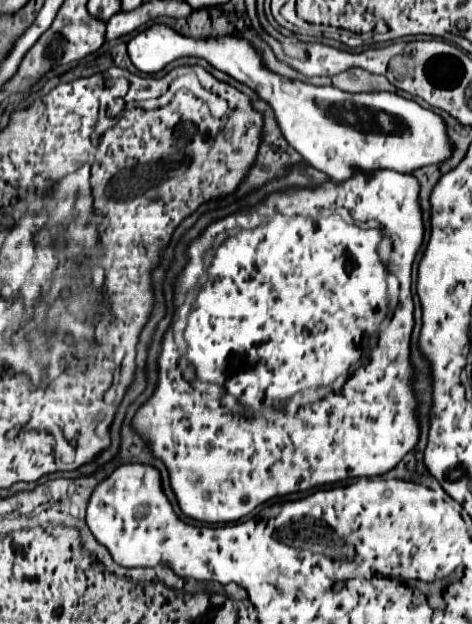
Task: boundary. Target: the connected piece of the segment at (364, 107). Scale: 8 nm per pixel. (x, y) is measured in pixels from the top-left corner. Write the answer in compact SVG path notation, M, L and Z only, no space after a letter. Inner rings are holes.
M155 24L129 42L129 58L139 68L139 72L153 74L159 72L165 64L173 62L179 56L197 56L207 60L217 70L233 76L235 80L247 84L253 88L263 100L267 100L277 116L279 128L287 142L317 170L325 172L335 182L345 182L351 178L357 170L365 176L371 176L373 170L395 170L395 172L411 172L421 166L439 164L451 156L451 142L447 140L447 128L441 116L435 112L421 108L417 102L407 100L403 96L391 94L391 92L375 92L375 94L349 94L335 86L313 86L301 80L289 80L285 76L279 76L265 68L259 50L247 42L245 38L187 38L175 30L171 30L165 24Z

